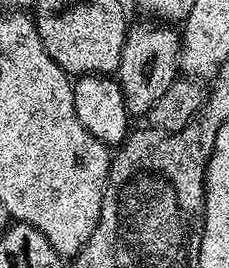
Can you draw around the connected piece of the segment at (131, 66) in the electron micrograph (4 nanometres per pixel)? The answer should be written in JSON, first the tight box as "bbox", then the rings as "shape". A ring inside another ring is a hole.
{"bbox":[114,26,180,117],"shape":[[[156,26],[160,28],[129,27],[128,36],[124,39],[122,58],[114,73],[120,82],[120,89],[128,107],[129,117],[147,117],[151,113],[154,102],[170,90],[170,86],[178,78],[180,66],[180,38],[172,26]]]}

